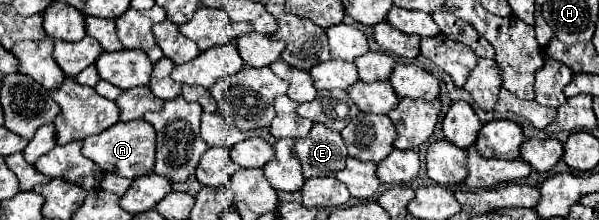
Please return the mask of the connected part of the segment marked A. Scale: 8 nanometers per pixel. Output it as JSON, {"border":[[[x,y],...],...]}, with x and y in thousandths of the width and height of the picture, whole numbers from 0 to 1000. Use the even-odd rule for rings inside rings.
{"border":[[[220,545],[220,555],[194,555],[180,591],[147,618],[137,664],[137,700],[157,727],[170,773],[200,791],[207,809],[230,809],[240,800],[254,773],[257,755],[257,655],[260,655],[260,609],[254,564],[244,545]]]}

